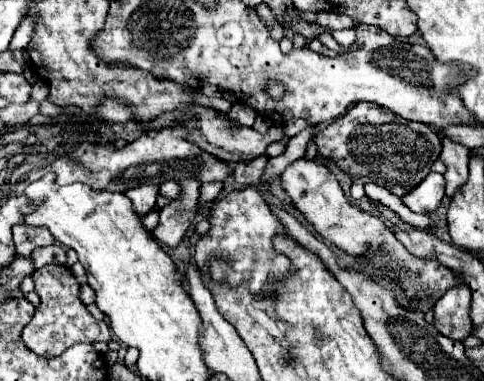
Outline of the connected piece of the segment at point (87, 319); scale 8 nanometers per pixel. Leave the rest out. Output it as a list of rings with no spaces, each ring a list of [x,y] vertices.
[[[49,264],[41,270],[33,272],[35,292],[41,298],[41,304],[35,310],[35,316],[31,322],[23,328],[23,342],[25,346],[43,358],[55,358],[63,354],[67,348],[79,342],[111,342],[111,330],[105,322],[99,322],[91,316],[91,312],[85,308],[85,304],[79,298],[79,282],[73,276],[73,272],[67,266],[61,264]]]

